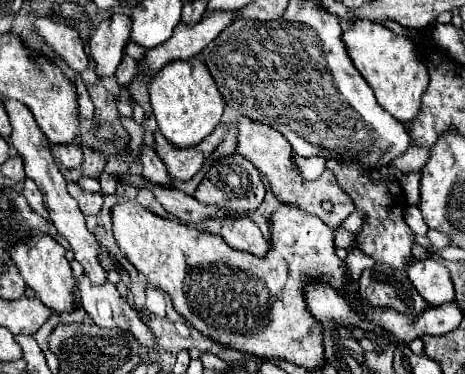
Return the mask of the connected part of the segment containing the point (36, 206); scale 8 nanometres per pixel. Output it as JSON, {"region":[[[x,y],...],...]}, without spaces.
{"region":[[[26,179],[26,181],[24,181],[24,191],[22,191],[22,195],[26,197],[28,205],[30,205],[40,217],[44,217],[46,221],[50,221],[50,215],[48,215],[48,211],[46,211],[46,207],[44,207],[42,195],[40,195],[36,183],[32,183],[32,179]]]}

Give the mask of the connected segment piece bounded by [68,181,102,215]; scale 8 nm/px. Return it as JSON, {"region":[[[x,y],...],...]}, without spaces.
{"region":[[[70,181],[68,183],[68,193],[78,201],[80,205],[80,211],[84,215],[96,215],[100,213],[100,207],[102,207],[102,195],[100,193],[90,193],[90,191],[84,191],[78,183]]]}

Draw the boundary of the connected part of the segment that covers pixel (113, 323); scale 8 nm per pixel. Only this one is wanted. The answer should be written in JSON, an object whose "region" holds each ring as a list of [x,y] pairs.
{"region":[[[86,275],[78,281],[80,303],[90,315],[90,319],[104,329],[124,329],[130,331],[142,347],[156,347],[156,339],[150,329],[140,321],[138,313],[130,307],[130,303],[118,293],[116,285],[110,281],[102,285],[94,285]]]}

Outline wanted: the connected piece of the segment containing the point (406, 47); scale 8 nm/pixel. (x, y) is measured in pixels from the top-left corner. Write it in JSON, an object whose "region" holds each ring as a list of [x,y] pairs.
{"region":[[[358,19],[354,21],[344,33],[344,47],[348,51],[348,57],[360,71],[360,75],[366,79],[366,83],[372,87],[378,103],[398,121],[410,123],[418,111],[420,111],[420,97],[424,95],[428,87],[428,69],[418,55],[414,43],[406,37],[394,35],[390,29],[386,29],[380,23]]]}

